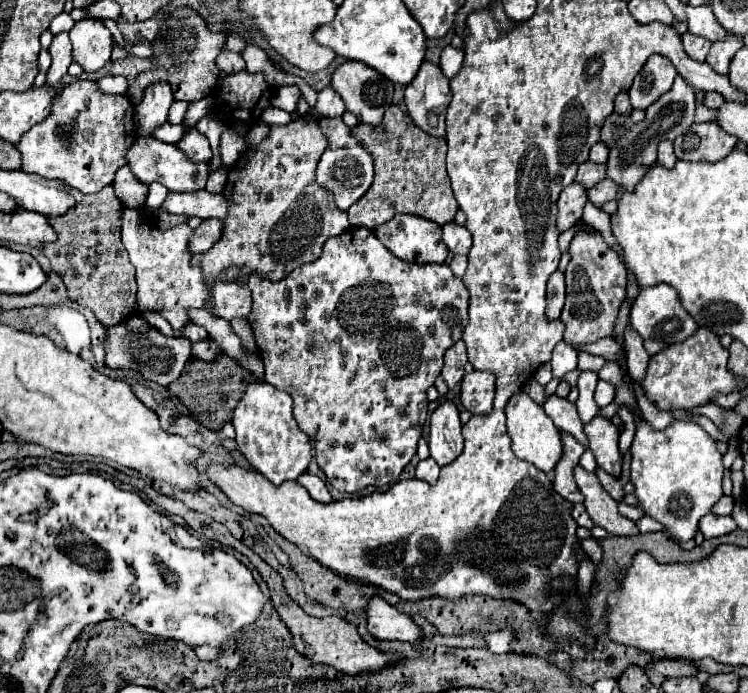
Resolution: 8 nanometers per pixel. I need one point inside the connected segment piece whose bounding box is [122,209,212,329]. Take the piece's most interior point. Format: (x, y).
(167, 283)

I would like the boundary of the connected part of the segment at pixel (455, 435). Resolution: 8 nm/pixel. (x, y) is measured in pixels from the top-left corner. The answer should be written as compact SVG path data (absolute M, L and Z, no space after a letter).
M444 401L430 417L430 457L440 465L450 465L464 449L462 423L454 403Z

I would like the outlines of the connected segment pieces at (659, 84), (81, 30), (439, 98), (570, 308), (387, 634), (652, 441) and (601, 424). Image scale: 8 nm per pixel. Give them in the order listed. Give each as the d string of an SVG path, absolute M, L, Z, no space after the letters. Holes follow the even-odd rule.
M652 55L638 77L634 79L628 97L634 109L650 107L658 97L670 91L676 77L676 69L664 55Z
M98 19L78 21L70 31L70 39L74 45L72 57L84 67L86 73L94 73L110 61L114 39L102 21Z
M424 61L414 81L406 87L406 109L412 121L432 137L446 137L444 111L450 103L450 81L442 73L442 69L434 63ZM434 113L438 117L438 127L428 125L428 115Z
M576 233L570 243L572 259L566 267L566 303L560 319L566 325L564 341L580 347L614 335L620 305L626 299L626 267L600 233Z
M374 597L366 609L368 631L376 639L398 639L414 647L420 647L422 627L414 623L410 615L400 613L396 607L388 605L382 597Z
M636 421L636 435L632 441L632 463L630 481L636 485L636 495L640 499L640 509L646 515L666 525L666 533L678 541L694 539L698 533L698 521L702 515L710 513L712 505L722 497L722 453L716 441L694 421L672 421L664 431L656 431L644 421Z
M598 415L588 425L584 425L584 429L590 441L590 449L596 455L598 467L614 477L620 477L622 453L618 449L618 437L620 437L618 427L610 419L604 419Z

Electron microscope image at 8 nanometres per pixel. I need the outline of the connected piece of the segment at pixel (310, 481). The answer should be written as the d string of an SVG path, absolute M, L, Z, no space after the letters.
M302 473L302 475L298 477L298 483L310 493L312 499L316 499L316 501L320 501L320 503L330 503L330 501L332 501L330 491L328 491L326 483L324 483L320 477L316 477L316 475L312 475L312 473Z

